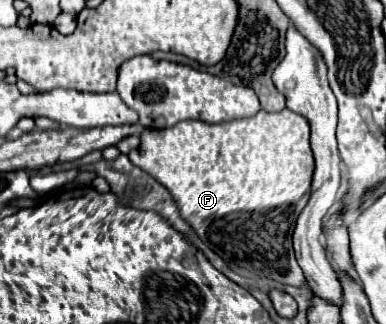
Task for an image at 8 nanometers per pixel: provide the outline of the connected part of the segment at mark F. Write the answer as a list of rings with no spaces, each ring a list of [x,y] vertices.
[[[283,109],[277,113],[259,111],[247,119],[225,123],[179,121],[167,129],[145,129],[141,145],[129,153],[133,165],[151,173],[175,197],[181,217],[193,227],[199,239],[213,249],[223,261],[233,263],[241,275],[265,277],[273,283],[301,287],[305,277],[293,251],[293,229],[299,213],[309,201],[313,179],[313,151],[309,145],[309,121]]]

